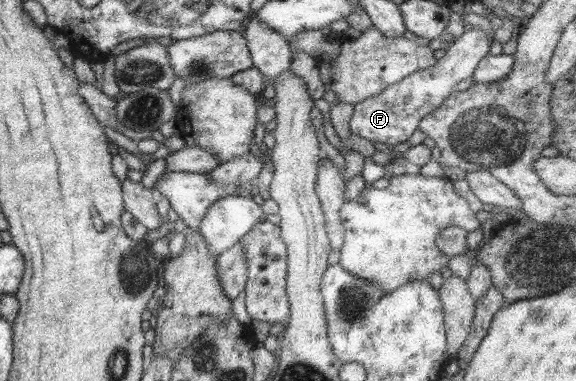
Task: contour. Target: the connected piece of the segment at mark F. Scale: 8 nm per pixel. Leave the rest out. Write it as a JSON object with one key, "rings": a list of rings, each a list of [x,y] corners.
{"rings":[[[473,26],[467,27],[461,37],[449,44],[447,53],[438,60],[438,64],[415,72],[403,78],[401,82],[387,87],[381,94],[354,106],[350,119],[350,130],[353,135],[357,134],[373,144],[377,141],[388,146],[405,144],[405,141],[420,129],[422,119],[432,115],[453,94],[453,85],[474,77],[479,63],[490,53],[492,42],[488,33]]]}

